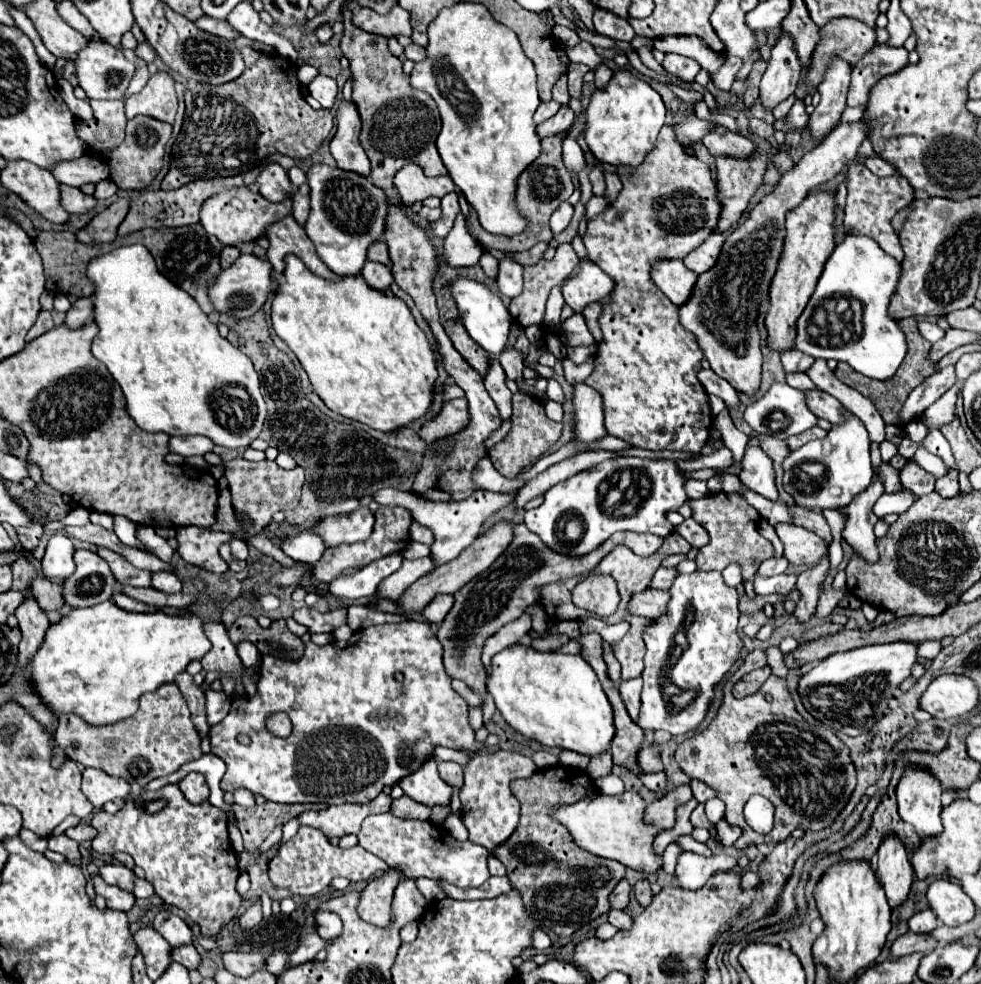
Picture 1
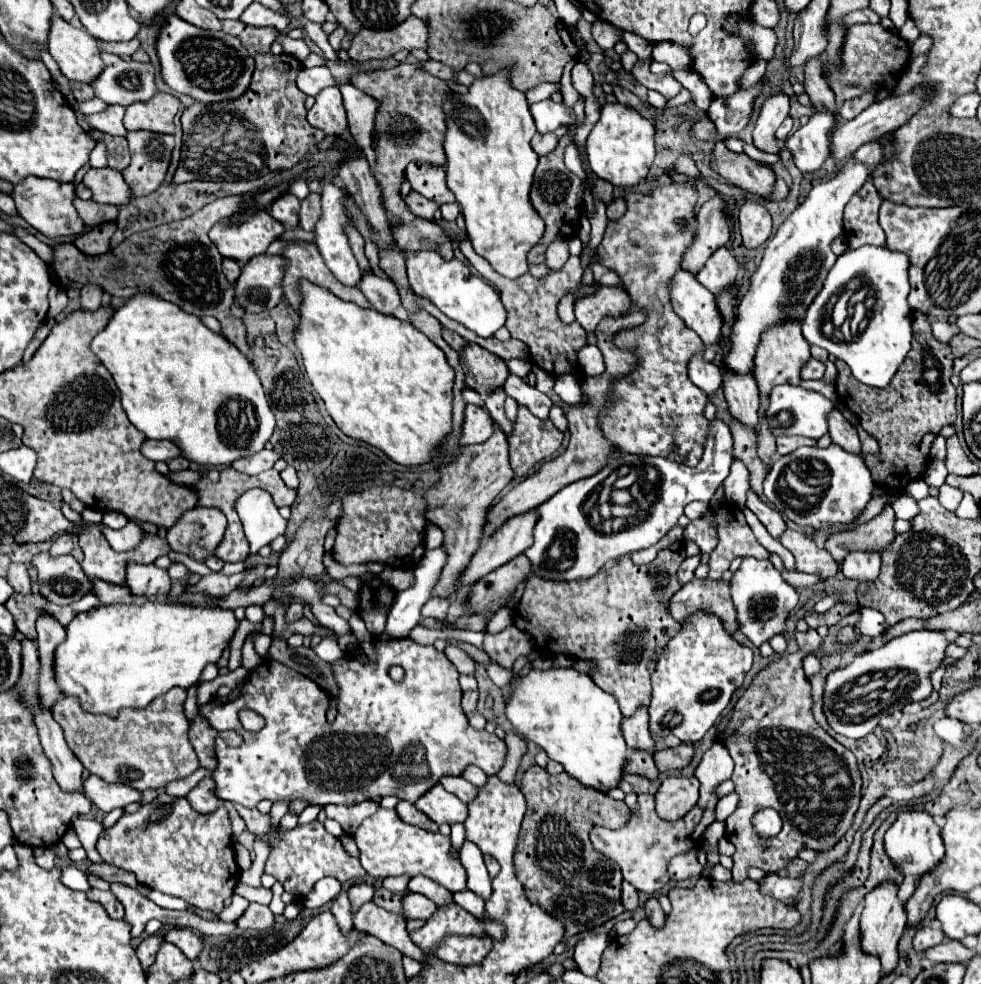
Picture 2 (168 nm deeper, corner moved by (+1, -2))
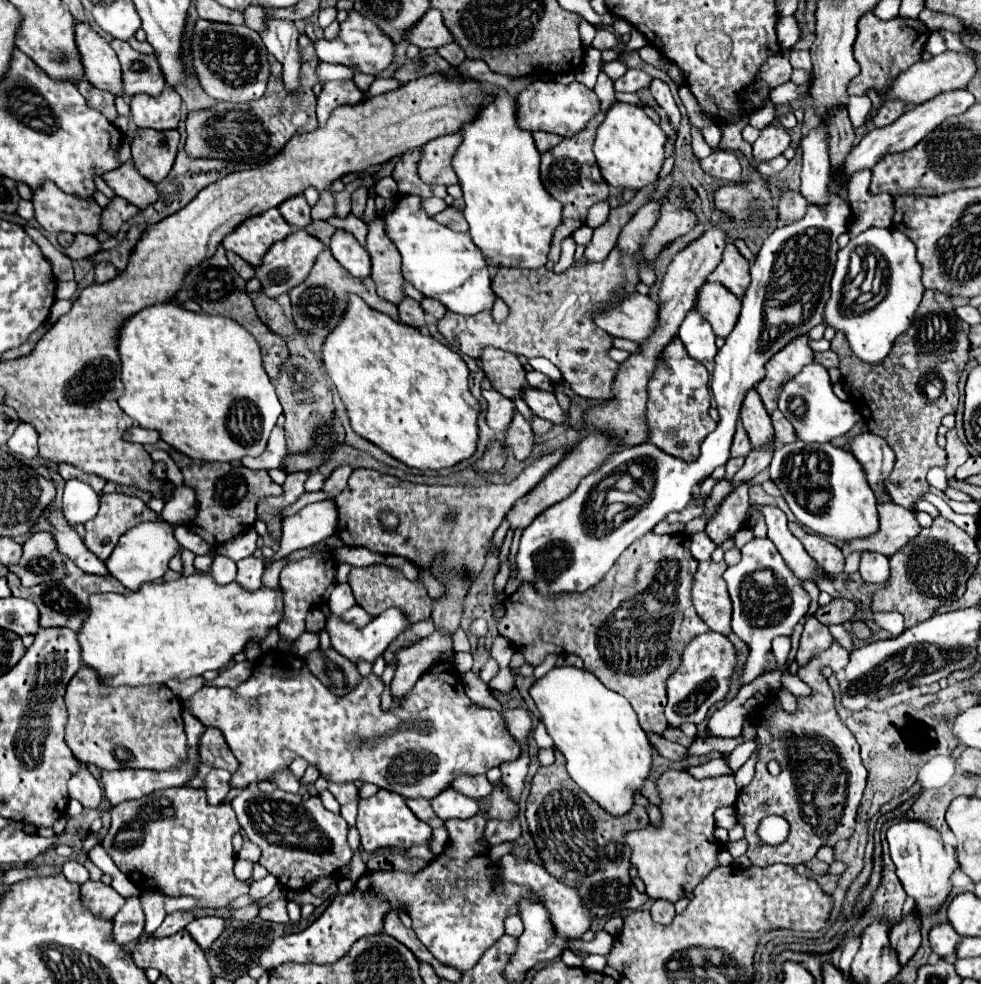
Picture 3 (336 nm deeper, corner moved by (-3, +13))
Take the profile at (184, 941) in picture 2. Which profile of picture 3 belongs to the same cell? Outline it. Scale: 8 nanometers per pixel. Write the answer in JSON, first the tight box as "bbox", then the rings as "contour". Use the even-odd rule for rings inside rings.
{"bbox":[186,916,224,950],"contour":[[[202,916],[202,918],[192,920],[186,926],[188,934],[198,942],[198,946],[202,950],[210,948],[210,944],[220,936],[222,928],[224,928],[224,920],[218,918],[218,916]]]}

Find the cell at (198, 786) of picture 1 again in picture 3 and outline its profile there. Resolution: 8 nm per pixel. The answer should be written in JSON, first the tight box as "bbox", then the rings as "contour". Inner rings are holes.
{"bbox":[204,768,230,804],"contour":[[[210,768],[204,776],[204,792],[208,796],[210,804],[220,804],[228,792],[230,792],[230,772],[228,770],[218,770]]]}

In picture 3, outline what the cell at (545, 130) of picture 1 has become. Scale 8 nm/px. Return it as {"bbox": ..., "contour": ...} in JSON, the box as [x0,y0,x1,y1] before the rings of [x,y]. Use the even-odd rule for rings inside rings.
{"bbox":[534,132,564,152],"contour":[[[536,132],[536,134],[534,134],[534,142],[536,142],[536,148],[538,148],[540,152],[550,150],[552,146],[560,144],[562,140],[564,140],[564,136],[556,136],[556,134],[552,134],[552,132]]]}

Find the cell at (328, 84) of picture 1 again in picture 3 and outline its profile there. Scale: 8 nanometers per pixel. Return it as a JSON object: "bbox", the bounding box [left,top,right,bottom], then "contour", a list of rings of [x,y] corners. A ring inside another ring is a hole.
{"bbox":[316,82,362,126],"contour":[[[326,82],[316,104],[316,114],[320,126],[326,124],[330,112],[340,104],[358,104],[362,102],[362,92],[354,82]]]}

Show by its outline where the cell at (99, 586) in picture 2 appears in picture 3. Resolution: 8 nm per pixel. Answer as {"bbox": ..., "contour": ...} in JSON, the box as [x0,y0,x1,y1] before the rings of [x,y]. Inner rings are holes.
{"bbox":[48,512,108,576],"contour":[[[52,512],[48,516],[48,520],[52,522],[52,526],[56,528],[54,540],[60,548],[62,554],[66,554],[80,570],[88,572],[88,574],[98,574],[98,576],[108,576],[108,568],[102,560],[98,560],[82,542],[82,538],[78,536],[78,532],[74,532],[72,526],[68,526],[66,518],[60,512]]]}

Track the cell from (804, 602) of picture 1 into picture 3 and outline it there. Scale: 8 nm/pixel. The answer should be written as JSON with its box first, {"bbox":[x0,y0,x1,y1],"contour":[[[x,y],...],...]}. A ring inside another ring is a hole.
{"bbox":[736,640,868,866],"contour":[[[834,640],[830,648],[816,654],[806,666],[798,668],[796,674],[812,688],[812,694],[796,698],[796,712],[774,708],[772,714],[766,714],[770,702],[762,704],[762,708],[756,708],[754,720],[766,720],[772,742],[768,746],[760,746],[756,776],[746,788],[740,790],[736,800],[736,818],[746,830],[746,840],[750,844],[746,856],[750,858],[752,866],[808,862],[816,856],[820,846],[834,846],[838,840],[848,840],[854,832],[854,820],[868,772],[860,760],[860,746],[854,734],[840,722],[834,710],[834,694],[830,692],[826,676],[822,674],[824,666],[846,664],[848,650]],[[770,760],[780,764],[782,772],[778,776],[768,772],[766,764]],[[770,814],[778,814],[790,824],[790,834],[780,846],[768,846],[756,836],[758,822]]]}

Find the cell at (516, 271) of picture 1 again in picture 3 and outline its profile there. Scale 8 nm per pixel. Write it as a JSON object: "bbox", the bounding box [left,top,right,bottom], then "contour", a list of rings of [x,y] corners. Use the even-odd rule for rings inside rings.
{"bbox":[452,84,562,268],"contour":[[[480,84],[480,90],[490,98],[484,102],[472,122],[460,128],[462,144],[458,146],[452,166],[458,176],[458,184],[464,192],[464,218],[470,224],[470,236],[482,250],[484,260],[492,266],[514,266],[514,268],[540,268],[546,264],[550,238],[560,224],[562,204],[552,200],[540,182],[540,152],[534,148],[532,132],[524,132],[516,124],[516,96],[506,88],[494,84]]]}

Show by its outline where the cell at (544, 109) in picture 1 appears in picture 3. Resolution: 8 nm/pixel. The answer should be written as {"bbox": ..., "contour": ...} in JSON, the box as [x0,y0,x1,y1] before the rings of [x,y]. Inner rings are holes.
{"bbox":[516,80,600,136],"contour":[[[536,80],[526,90],[522,90],[516,98],[518,102],[518,124],[524,130],[536,132],[556,132],[560,136],[574,136],[578,130],[586,126],[586,122],[600,112],[600,100],[594,94],[594,90],[588,90],[580,82],[572,84],[558,84],[558,82],[544,82]]]}

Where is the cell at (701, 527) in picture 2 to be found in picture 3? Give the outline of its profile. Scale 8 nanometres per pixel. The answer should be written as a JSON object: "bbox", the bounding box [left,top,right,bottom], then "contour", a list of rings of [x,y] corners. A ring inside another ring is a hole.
{"bbox":[706,486,750,544],"contour":[[[740,486],[722,500],[718,512],[706,524],[706,534],[716,544],[722,544],[724,540],[728,540],[734,532],[738,532],[746,524],[748,508],[750,508],[748,486]]]}

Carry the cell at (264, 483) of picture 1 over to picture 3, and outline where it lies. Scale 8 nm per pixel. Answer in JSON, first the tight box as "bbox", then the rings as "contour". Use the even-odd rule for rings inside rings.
{"bbox":[186,462,284,548],"contour":[[[206,462],[206,464],[190,464],[190,466],[186,466],[186,472],[192,472],[192,488],[194,488],[196,500],[198,500],[198,516],[194,518],[192,532],[202,536],[210,546],[216,546],[216,548],[254,524],[254,520],[256,520],[256,502],[260,498],[274,496],[274,494],[280,496],[280,492],[284,492],[282,486],[276,484],[270,478],[268,470],[250,470],[250,468],[244,468],[244,466],[230,468],[230,464],[208,464]]]}

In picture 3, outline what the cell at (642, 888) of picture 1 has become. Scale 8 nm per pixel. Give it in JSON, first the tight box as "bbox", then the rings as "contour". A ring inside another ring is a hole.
{"bbox":[650,900,674,924],"contour":[[[654,900],[650,908],[652,920],[658,924],[670,924],[674,920],[674,904],[668,900]]]}

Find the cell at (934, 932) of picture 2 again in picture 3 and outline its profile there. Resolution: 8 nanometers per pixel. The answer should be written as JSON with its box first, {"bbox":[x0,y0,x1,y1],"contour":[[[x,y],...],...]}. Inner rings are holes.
{"bbox":[928,922,960,956],"contour":[[[948,922],[934,926],[934,928],[930,930],[928,938],[930,938],[930,948],[932,948],[932,952],[936,952],[938,956],[948,956],[948,954],[952,954],[954,948],[956,948],[956,944],[958,944],[958,940],[960,940],[960,936],[954,932],[954,928],[952,928]]]}

